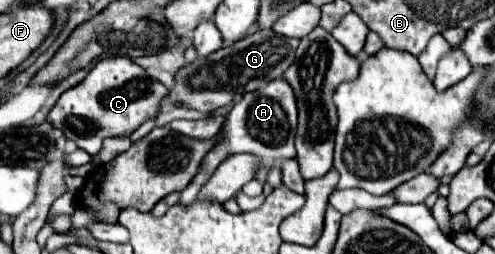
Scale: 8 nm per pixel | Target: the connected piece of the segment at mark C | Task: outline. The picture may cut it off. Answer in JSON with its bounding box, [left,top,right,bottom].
[48,58,170,156]

